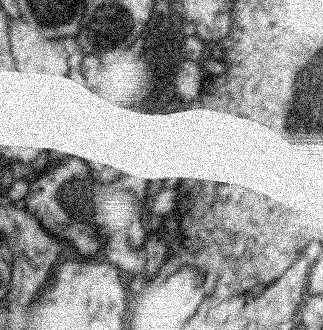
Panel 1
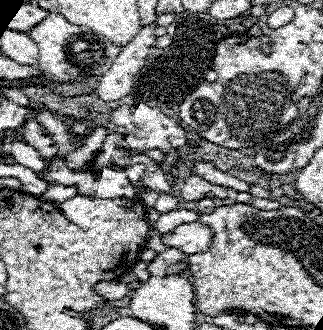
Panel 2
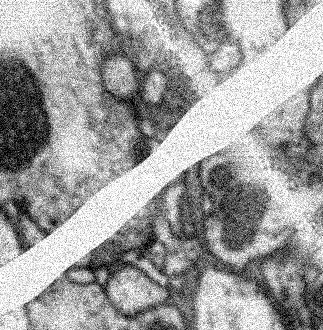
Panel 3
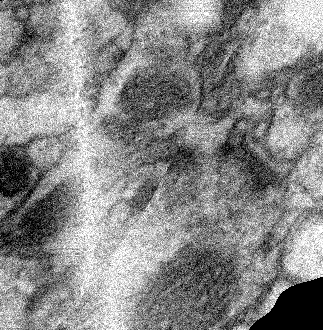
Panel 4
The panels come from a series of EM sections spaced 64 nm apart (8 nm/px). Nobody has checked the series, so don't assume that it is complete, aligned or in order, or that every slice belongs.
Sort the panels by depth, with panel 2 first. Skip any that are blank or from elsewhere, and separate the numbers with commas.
2, 4, 3, 1

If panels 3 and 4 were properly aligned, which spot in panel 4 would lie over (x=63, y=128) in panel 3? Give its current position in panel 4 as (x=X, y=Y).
(x=181, y=234)

